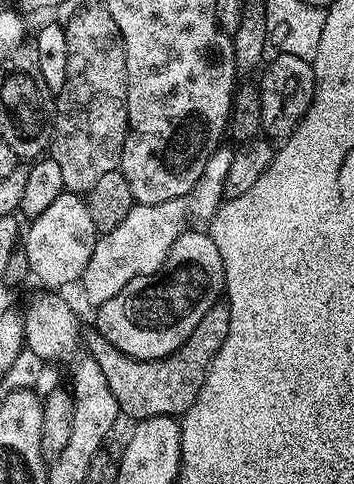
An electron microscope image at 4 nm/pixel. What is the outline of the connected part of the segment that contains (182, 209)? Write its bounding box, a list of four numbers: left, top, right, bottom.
[82,144,235,308]

